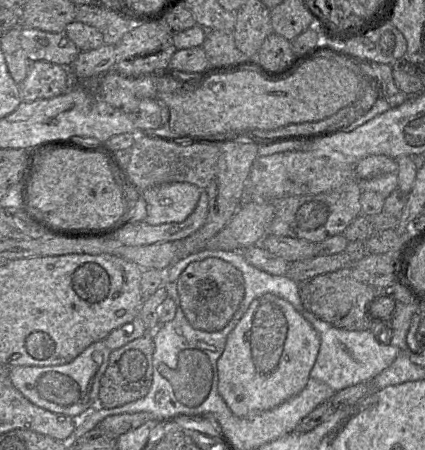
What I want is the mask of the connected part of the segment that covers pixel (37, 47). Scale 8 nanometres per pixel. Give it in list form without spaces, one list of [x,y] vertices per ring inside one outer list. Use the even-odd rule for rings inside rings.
[[[21,26],[21,46],[30,62],[48,61],[69,67],[80,53],[65,32],[51,33]]]

